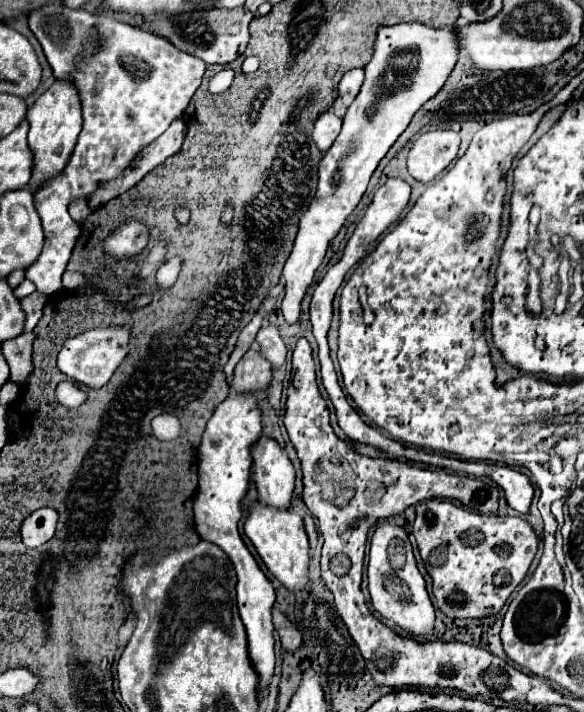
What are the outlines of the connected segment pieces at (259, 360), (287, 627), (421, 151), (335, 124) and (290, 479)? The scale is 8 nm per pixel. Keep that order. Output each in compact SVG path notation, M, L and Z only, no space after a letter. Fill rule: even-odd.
M252 346L242 356L242 360L236 364L232 384L234 384L236 392L260 390L262 394L266 394L266 390L270 386L270 378L272 378L270 362Z
M274 610L272 616L274 616L274 626L276 626L278 634L280 634L282 648L290 650L290 652L294 652L296 648L300 648L302 646L302 634L298 632L298 628L282 612L278 612L278 610Z
M430 130L418 136L408 152L408 172L418 182L432 182L458 154L460 136L454 130Z
M332 110L324 112L324 114L316 120L312 138L314 138L314 142L316 142L316 146L318 146L320 152L326 152L326 150L334 144L336 136L340 134L340 126L342 126L342 120L340 120Z
M260 436L252 448L252 482L262 504L288 508L294 492L294 466L286 450L270 436Z

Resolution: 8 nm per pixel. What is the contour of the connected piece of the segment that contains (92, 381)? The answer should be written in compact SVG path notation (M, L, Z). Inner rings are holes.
M114 326L108 328L106 332L88 330L80 338L72 338L64 344L64 348L58 354L58 368L62 374L88 388L102 388L128 354L128 342L130 342L130 326Z

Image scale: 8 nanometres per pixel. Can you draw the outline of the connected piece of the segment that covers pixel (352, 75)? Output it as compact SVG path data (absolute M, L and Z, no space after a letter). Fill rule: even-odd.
M354 68L350 72L346 72L340 80L338 89L339 94L349 94L350 96L356 97L360 92L360 88L364 81L364 69Z

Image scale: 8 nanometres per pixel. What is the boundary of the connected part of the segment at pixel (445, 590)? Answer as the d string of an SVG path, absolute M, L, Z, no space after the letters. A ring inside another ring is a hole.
M426 500L416 506L414 536L432 578L438 608L450 618L486 618L500 612L514 588L524 580L538 538L522 518L466 512L452 502Z

